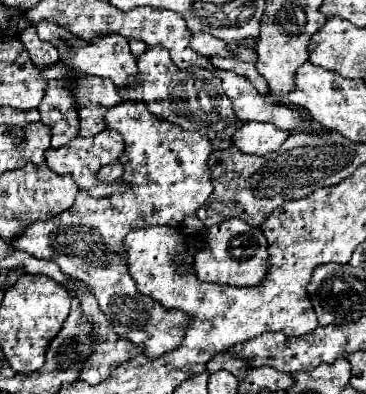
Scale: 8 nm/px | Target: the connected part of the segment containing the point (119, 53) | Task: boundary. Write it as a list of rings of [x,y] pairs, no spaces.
[[[39,22],[35,28],[37,28],[37,36],[41,40],[51,42],[59,50],[59,58],[65,60],[65,64],[69,64],[69,68],[75,68],[75,70],[81,70],[85,74],[99,76],[99,78],[109,78],[119,88],[125,84],[135,84],[137,60],[131,54],[129,44],[123,36],[109,34],[109,36],[101,36],[101,38],[89,42],[89,40],[79,40],[77,36],[71,36],[71,32],[67,32],[65,28],[61,28],[53,22]]]

